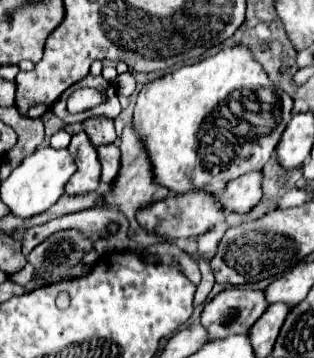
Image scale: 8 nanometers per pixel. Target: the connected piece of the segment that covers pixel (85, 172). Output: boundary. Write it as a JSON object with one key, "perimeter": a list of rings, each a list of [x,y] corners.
{"perimeter":[[[84,131],[72,135],[68,151],[76,163],[76,173],[70,177],[66,185],[68,195],[82,195],[92,193],[100,185],[100,163],[96,157],[96,147],[88,141]]]}

